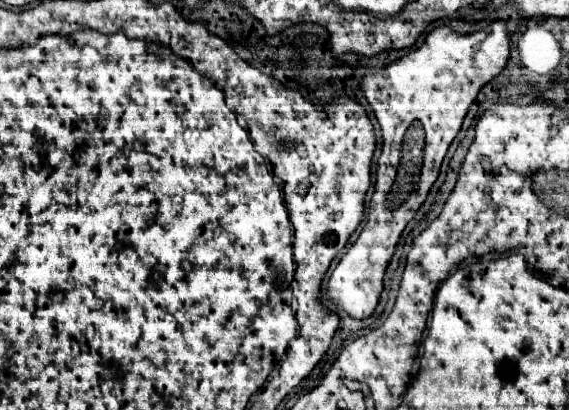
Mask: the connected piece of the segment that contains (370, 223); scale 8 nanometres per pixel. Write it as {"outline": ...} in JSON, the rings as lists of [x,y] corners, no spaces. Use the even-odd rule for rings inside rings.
{"outline":[[[494,20],[492,24],[488,24],[488,28],[474,34],[458,34],[450,26],[438,26],[428,34],[426,42],[420,48],[408,52],[404,58],[392,64],[386,64],[384,68],[378,68],[376,74],[364,74],[360,82],[360,92],[368,100],[380,124],[384,146],[378,160],[376,190],[370,200],[370,214],[366,226],[362,228],[352,248],[342,256],[342,260],[338,262],[328,280],[328,300],[332,300],[346,316],[354,320],[364,320],[374,312],[382,292],[384,270],[394,254],[402,230],[414,218],[416,210],[424,204],[432,184],[436,182],[448,146],[460,132],[462,120],[470,104],[476,100],[476,94],[484,84],[488,84],[504,70],[508,58],[510,58],[510,34],[506,20]]]}

